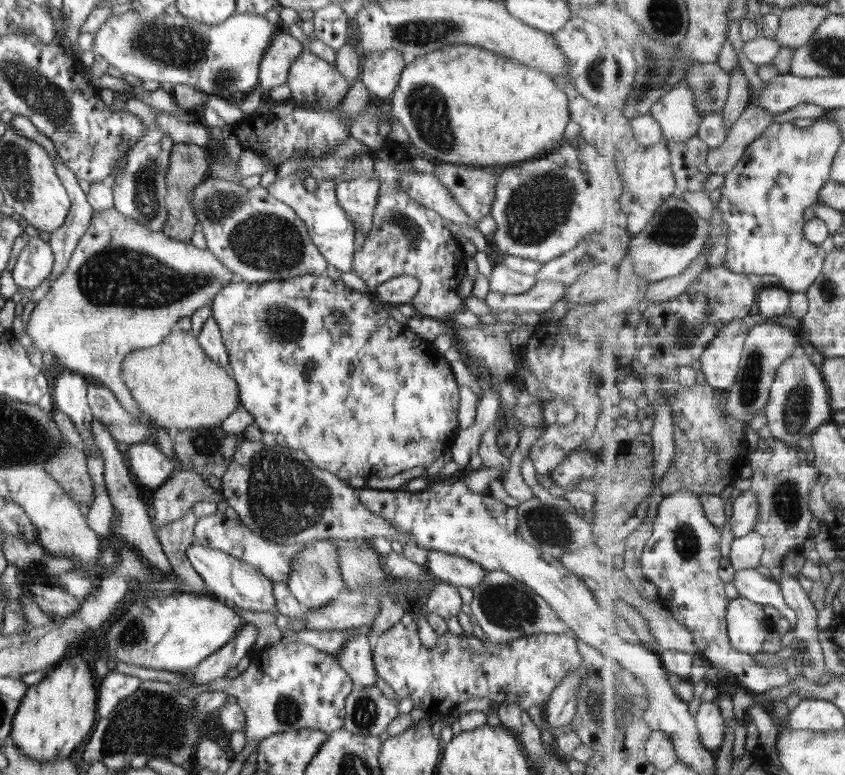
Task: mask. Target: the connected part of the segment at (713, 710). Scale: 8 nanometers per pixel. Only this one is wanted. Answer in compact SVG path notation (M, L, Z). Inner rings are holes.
M717 701L702 703L697 712L697 719L704 742L718 753L728 737L722 706Z

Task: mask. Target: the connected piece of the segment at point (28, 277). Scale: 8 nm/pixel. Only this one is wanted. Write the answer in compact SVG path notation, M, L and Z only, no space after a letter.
M32 236L18 255L11 272L15 284L33 291L50 276L54 259L51 246L40 236Z

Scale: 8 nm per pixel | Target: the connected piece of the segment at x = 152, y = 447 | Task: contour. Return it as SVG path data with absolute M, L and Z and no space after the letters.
M142 441L129 445L126 463L138 485L157 489L172 474L175 462L154 442Z

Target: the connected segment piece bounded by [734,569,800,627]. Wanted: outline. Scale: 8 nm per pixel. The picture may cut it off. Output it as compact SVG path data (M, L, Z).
M744 569L737 571L734 584L741 596L762 605L778 608L793 627L800 623L798 610L788 603L782 583L766 578L760 570Z

